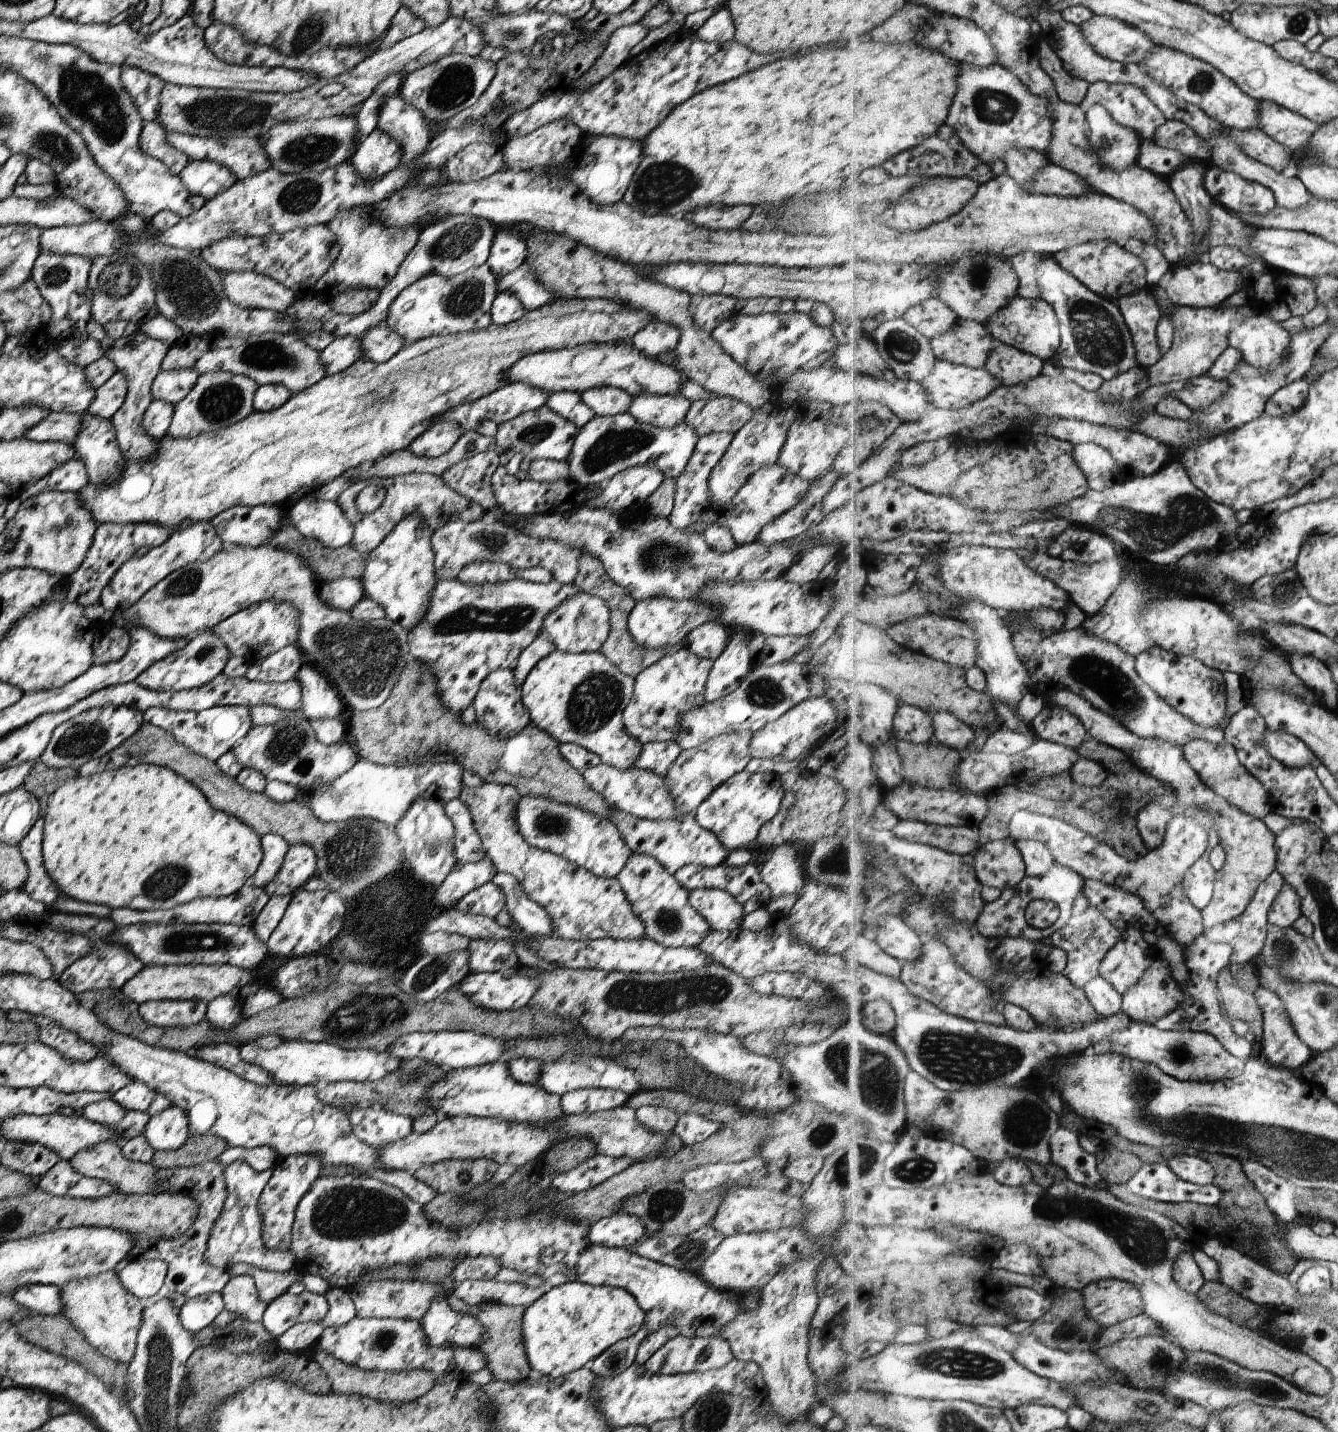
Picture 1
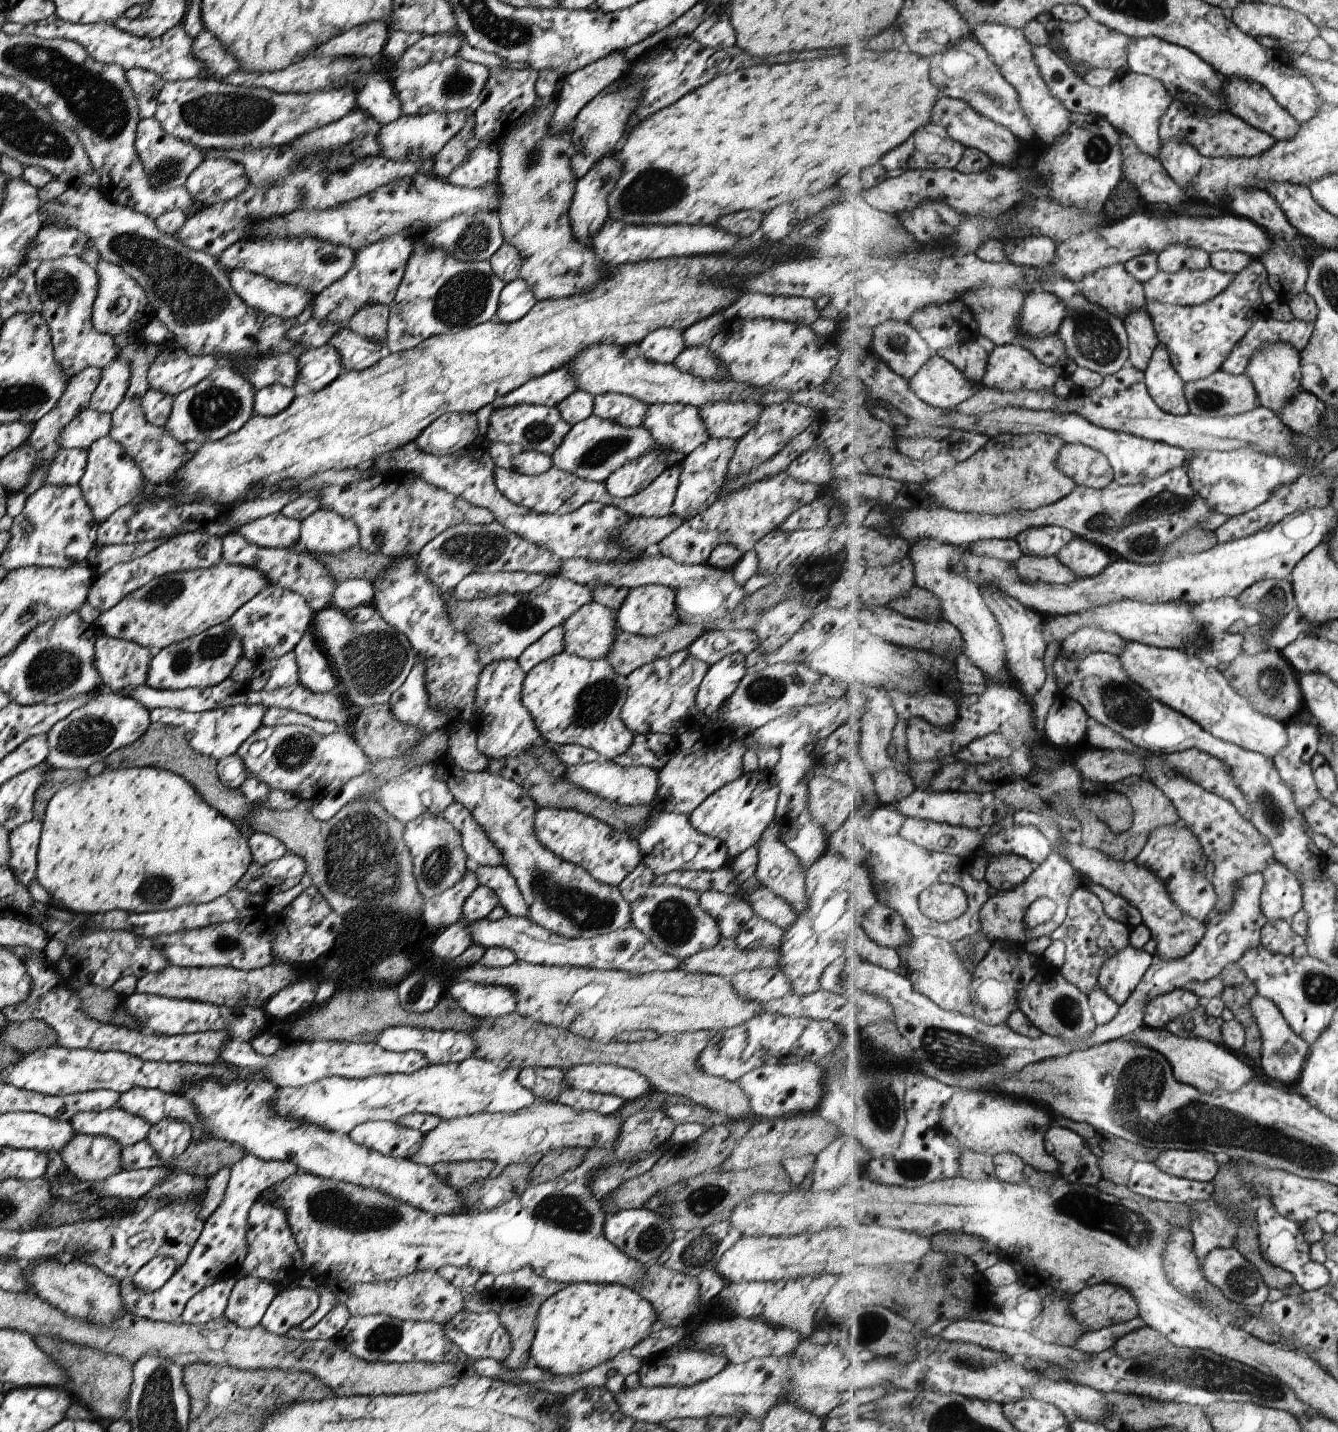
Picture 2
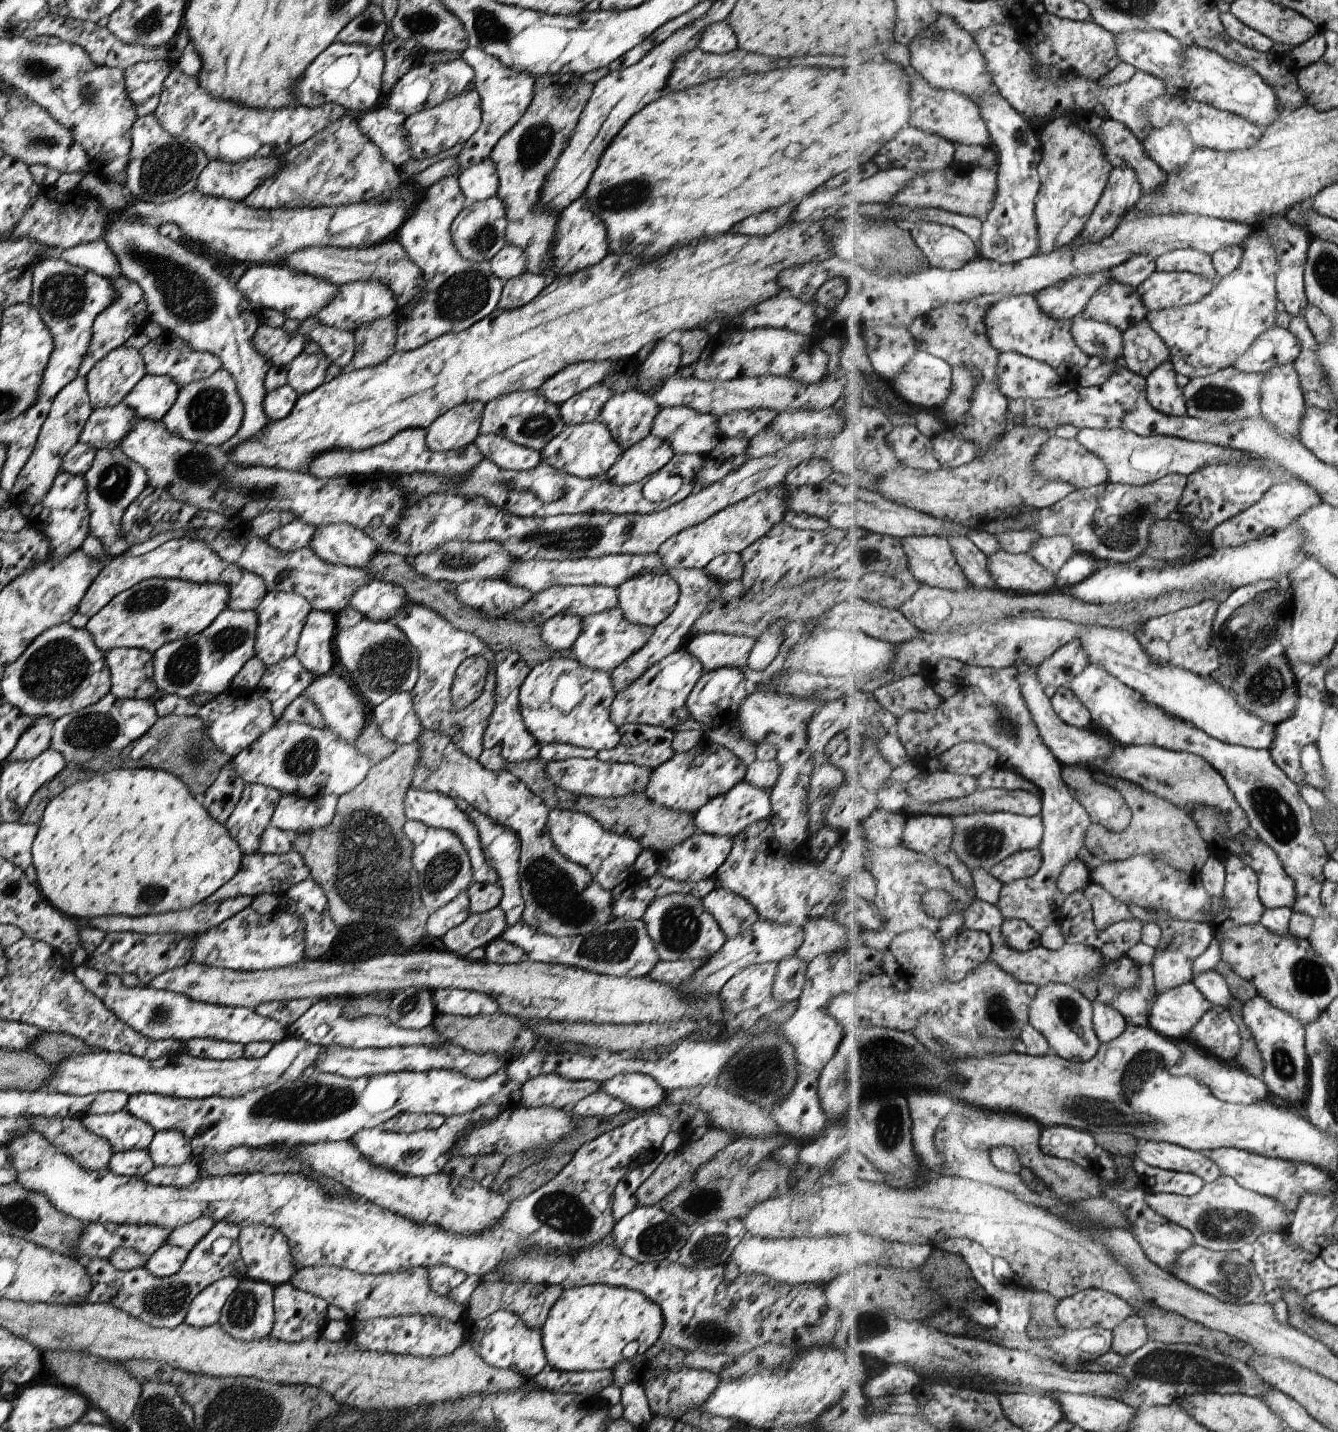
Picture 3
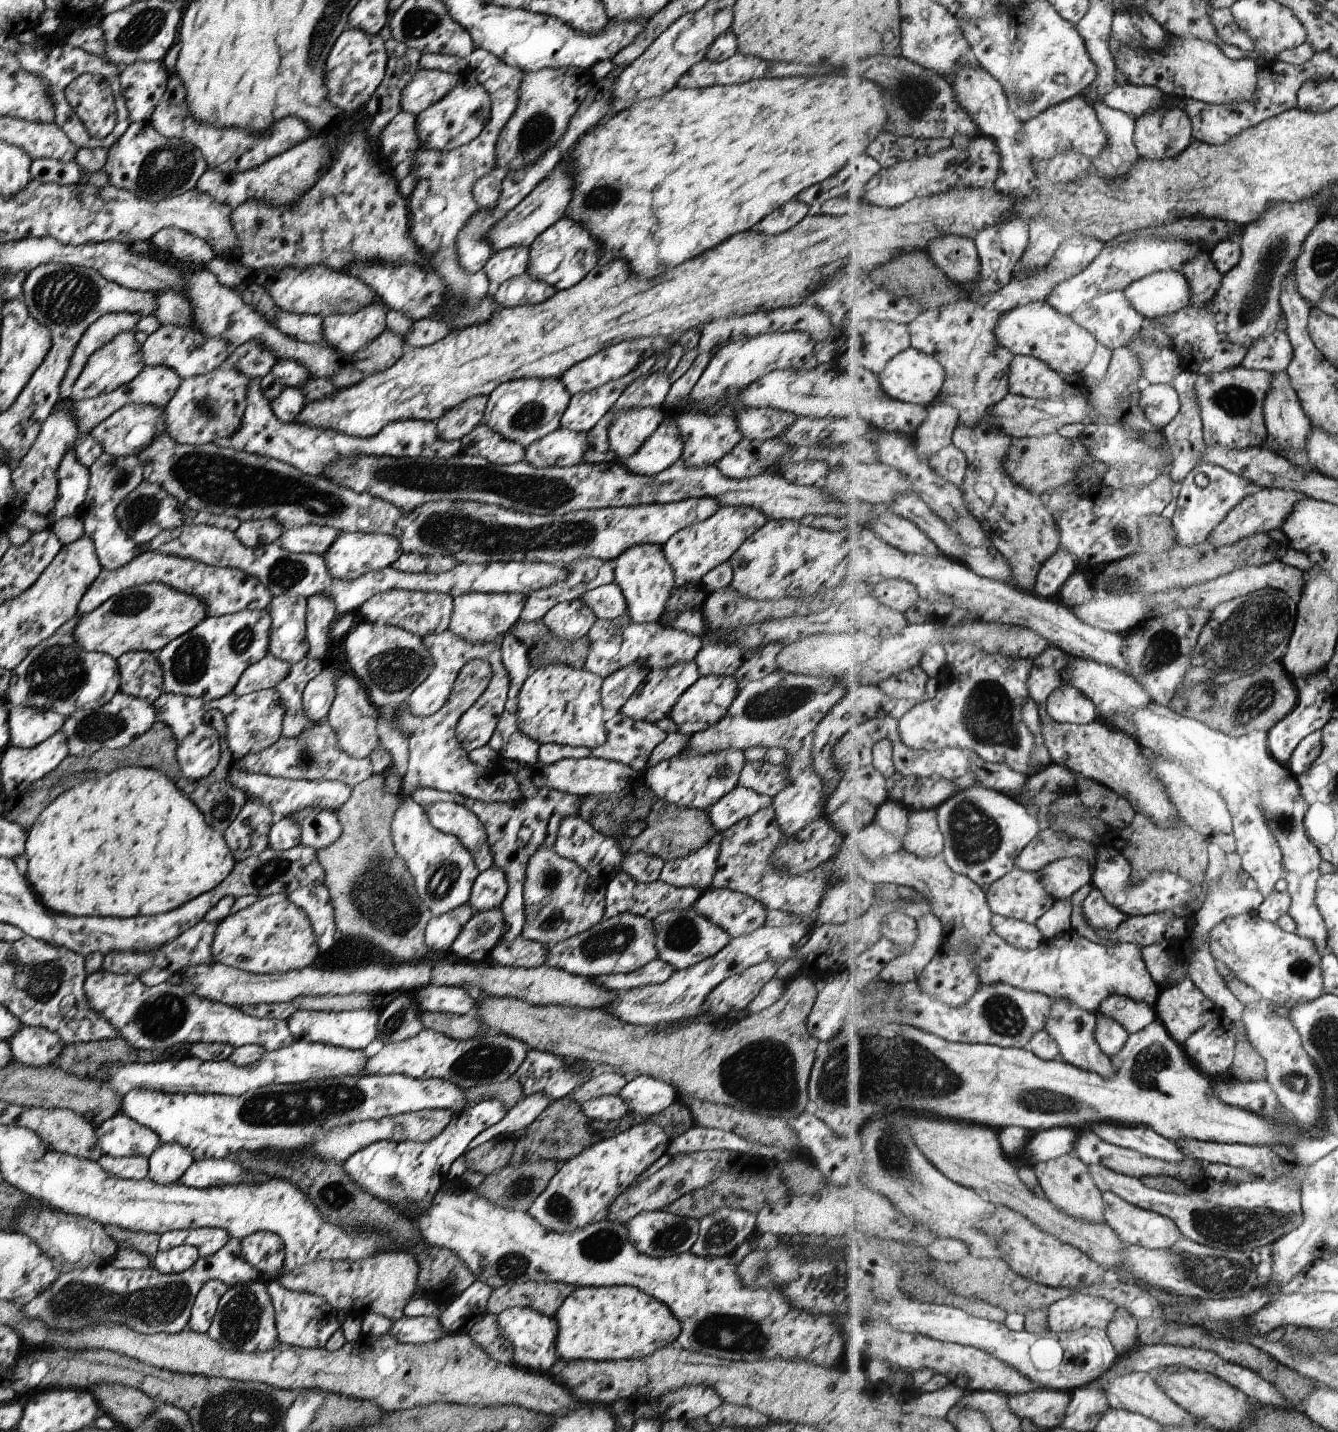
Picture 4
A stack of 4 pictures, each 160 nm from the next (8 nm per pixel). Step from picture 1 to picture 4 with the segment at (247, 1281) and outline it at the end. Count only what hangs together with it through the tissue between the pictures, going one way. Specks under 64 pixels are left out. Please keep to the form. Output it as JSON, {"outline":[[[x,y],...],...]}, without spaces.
{"outline":[[[264,1280],[248,1281],[228,1289],[219,1298],[215,1314],[206,1330],[221,1348],[244,1353],[260,1353],[280,1346],[274,1325],[274,1308]]]}

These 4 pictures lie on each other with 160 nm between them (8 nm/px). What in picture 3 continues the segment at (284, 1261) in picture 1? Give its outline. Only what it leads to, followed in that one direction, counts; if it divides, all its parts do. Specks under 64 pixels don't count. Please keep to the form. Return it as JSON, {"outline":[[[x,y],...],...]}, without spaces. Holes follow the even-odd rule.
{"outline":[[[225,1220],[213,1222],[213,1227],[209,1228],[209,1232],[188,1252],[179,1271],[168,1278],[155,1278],[144,1267],[115,1270],[108,1260],[101,1258],[82,1259],[80,1260],[81,1264],[89,1276],[89,1282],[91,1282],[91,1290],[89,1290],[87,1298],[82,1300],[82,1303],[109,1304],[118,1310],[127,1312],[129,1316],[145,1322],[145,1324],[149,1324],[152,1328],[175,1328],[183,1323],[191,1300],[203,1288],[226,1277],[235,1278],[238,1282],[246,1278],[245,1266],[239,1260],[239,1248],[236,1242],[239,1230],[235,1224],[225,1222]],[[221,1237],[229,1238],[231,1247],[223,1256],[214,1256],[210,1250],[211,1243]]]}

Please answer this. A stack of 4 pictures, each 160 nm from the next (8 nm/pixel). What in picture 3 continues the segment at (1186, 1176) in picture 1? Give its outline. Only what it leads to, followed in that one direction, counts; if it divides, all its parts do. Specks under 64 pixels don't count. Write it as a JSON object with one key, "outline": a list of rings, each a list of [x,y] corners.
{"outline":[[[1139,1140],[1137,1156],[1154,1168],[1195,1174],[1206,1184],[1222,1176],[1220,1167],[1211,1159],[1209,1151],[1187,1150],[1167,1142]]]}

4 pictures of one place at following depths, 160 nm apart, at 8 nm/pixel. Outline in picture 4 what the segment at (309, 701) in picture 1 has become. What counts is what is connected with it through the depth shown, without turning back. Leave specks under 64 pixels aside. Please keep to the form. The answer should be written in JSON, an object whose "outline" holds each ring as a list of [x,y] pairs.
{"outline":[[[315,593],[306,599],[306,641],[308,642],[308,659],[324,662],[331,625],[337,617],[331,597],[323,593]]]}

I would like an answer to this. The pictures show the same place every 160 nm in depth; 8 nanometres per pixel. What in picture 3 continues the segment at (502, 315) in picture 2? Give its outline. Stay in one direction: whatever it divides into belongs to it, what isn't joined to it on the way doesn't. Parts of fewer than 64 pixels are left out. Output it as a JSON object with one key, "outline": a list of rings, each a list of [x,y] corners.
{"outline":[[[523,272],[504,281],[496,307],[503,310],[519,308],[533,300],[547,284],[545,276]]]}

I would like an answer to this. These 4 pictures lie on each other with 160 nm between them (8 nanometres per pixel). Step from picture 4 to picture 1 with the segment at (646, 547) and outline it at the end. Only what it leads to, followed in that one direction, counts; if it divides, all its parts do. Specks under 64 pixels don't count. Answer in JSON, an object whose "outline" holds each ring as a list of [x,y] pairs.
{"outline":[[[652,596],[643,600],[634,601],[629,611],[626,627],[631,638],[642,647],[657,648],[674,645],[683,639],[696,626],[704,622],[713,622],[718,617],[719,609],[701,604],[699,600],[677,599],[666,596]]]}

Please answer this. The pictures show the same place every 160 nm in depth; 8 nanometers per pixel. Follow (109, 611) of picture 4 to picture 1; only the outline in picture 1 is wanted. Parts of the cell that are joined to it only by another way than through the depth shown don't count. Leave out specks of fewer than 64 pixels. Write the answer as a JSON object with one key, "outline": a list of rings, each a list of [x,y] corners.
{"outline":[[[268,544],[258,547],[223,546],[206,561],[195,561],[170,572],[148,588],[129,608],[117,609],[110,616],[109,622],[123,630],[139,626],[146,628],[157,638],[185,641],[187,636],[199,630],[211,631],[217,623],[250,604],[271,599],[285,601],[292,604],[299,613],[296,645],[302,660],[311,664],[336,688],[340,701],[350,713],[377,708],[388,697],[405,663],[411,658],[406,639],[408,632],[385,617],[370,621],[357,620],[348,611],[326,605],[318,599],[318,584],[312,570],[295,553],[269,548]]]}

